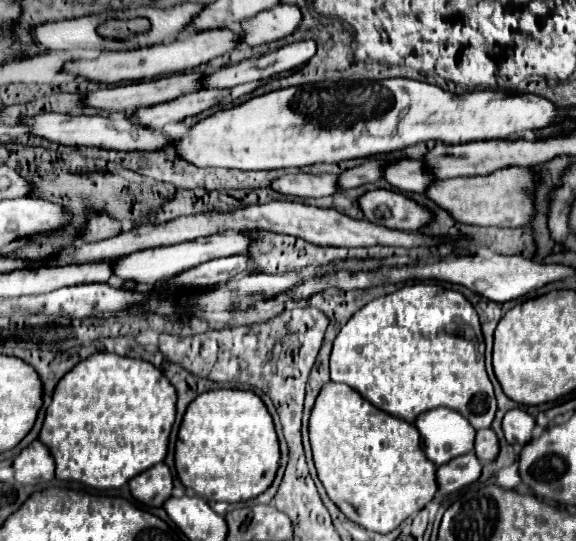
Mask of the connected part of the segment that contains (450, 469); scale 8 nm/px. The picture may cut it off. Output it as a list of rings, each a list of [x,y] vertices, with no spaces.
[[[474,454],[456,456],[448,464],[438,466],[438,472],[436,472],[438,488],[444,494],[450,494],[454,490],[460,490],[462,486],[476,482],[480,472],[482,472],[482,464],[480,464],[480,460],[476,460]]]

